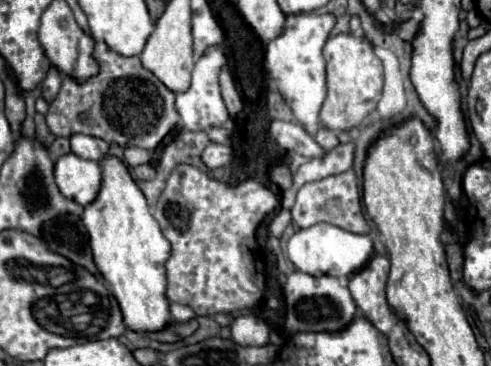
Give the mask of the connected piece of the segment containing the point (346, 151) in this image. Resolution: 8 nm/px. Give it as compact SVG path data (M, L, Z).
M346 143L326 151L322 157L306 161L294 175L294 185L290 189L290 195L294 195L308 181L316 181L348 171L352 167L352 159L354 159L354 145Z

